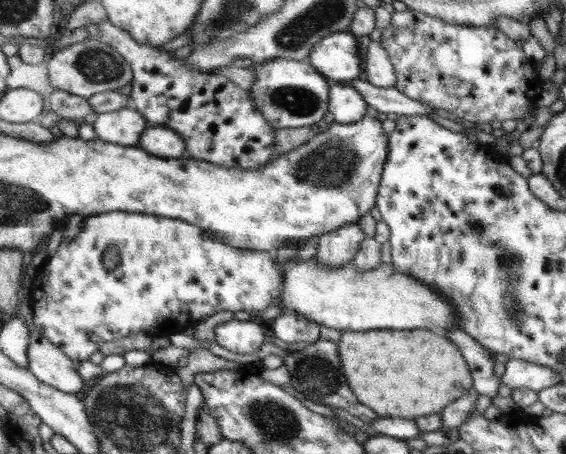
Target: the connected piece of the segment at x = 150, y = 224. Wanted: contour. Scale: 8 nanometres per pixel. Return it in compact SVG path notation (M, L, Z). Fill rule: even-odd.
M112 211L99 215L93 214L93 217L87 217L83 221L83 227L79 231L79 235L75 239L61 242L57 251L53 256L45 260L45 263L33 271L33 281L29 289L29 309L28 320L31 327L35 327L37 332L45 335L56 347L62 349L71 360L89 360L91 355L99 351L100 345L89 341L89 333L101 337L103 342L111 343L117 341L117 338L125 337L126 335L143 332L150 338L167 336L174 332L193 332L194 328L208 317L217 314L221 311L231 311L234 314L238 311L245 311L257 319L259 312L265 311L273 303L277 302L277 296L281 294L281 285L283 285L284 273L278 266L277 262L273 262L272 255L268 251L246 250L236 248L226 244L224 240L211 239L205 237L203 230L192 223L184 222L180 219L163 218L158 215L131 213L126 211ZM109 247L117 247L119 249L119 265L115 269L107 269L103 266L103 255Z

